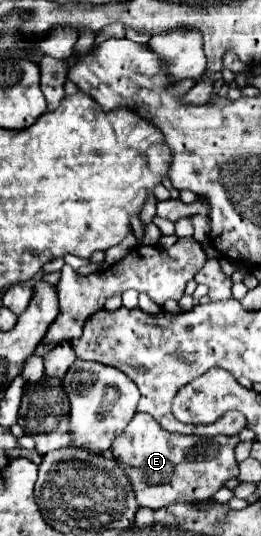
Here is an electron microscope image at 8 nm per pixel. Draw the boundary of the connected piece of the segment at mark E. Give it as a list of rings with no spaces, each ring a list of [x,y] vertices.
[[[136,414],[126,430],[116,438],[116,444],[112,444],[112,454],[118,458],[120,466],[124,466],[124,472],[128,474],[134,490],[136,500],[140,506],[158,510],[174,502],[184,500],[204,500],[212,498],[224,482],[238,476],[238,462],[234,458],[234,446],[238,444],[236,436],[214,436],[214,438],[200,438],[200,436],[184,436],[184,434],[172,434],[160,428],[156,420],[150,414]]]

